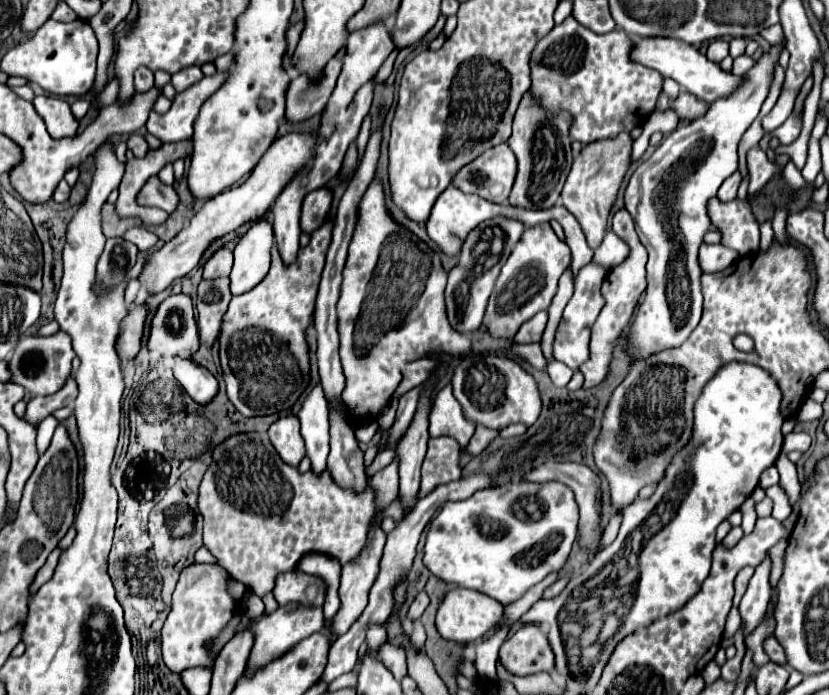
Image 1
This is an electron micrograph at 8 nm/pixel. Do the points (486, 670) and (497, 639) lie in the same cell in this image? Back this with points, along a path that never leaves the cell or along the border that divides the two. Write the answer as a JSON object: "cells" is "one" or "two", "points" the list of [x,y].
{"cells":"one","points":[[489,655]]}

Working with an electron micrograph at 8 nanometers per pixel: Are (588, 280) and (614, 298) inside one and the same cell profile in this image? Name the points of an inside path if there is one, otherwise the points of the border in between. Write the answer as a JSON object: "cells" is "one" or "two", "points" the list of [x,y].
{"cells":"two","points":[[579,370],[579,367],[589,358],[588,346],[591,331],[601,309],[604,307],[604,299],[600,290],[608,270]]}

